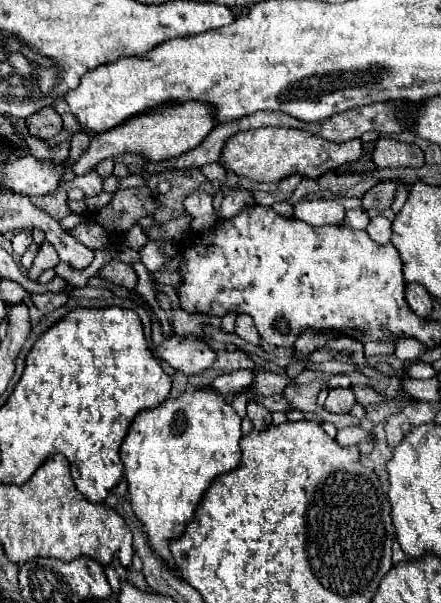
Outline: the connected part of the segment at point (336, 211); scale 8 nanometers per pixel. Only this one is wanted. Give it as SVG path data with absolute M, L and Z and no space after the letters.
M302 200L294 204L294 218L300 218L312 226L342 224L344 214L344 206L338 200Z

